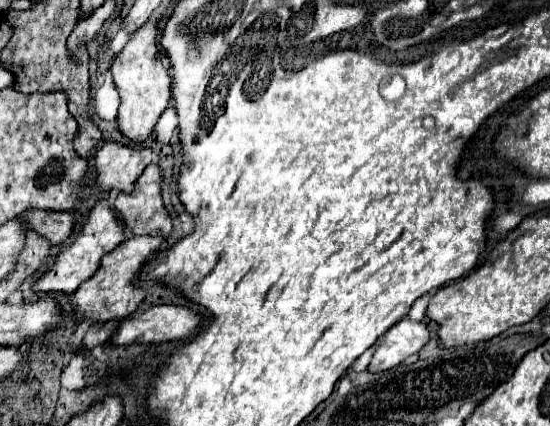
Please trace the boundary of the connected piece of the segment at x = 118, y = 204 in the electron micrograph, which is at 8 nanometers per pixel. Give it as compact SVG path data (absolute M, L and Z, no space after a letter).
M148 165L142 175L136 179L134 189L130 193L120 193L114 201L114 209L118 217L124 221L124 225L134 235L170 235L172 231L172 217L162 201L162 169L158 165Z

